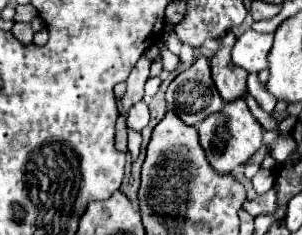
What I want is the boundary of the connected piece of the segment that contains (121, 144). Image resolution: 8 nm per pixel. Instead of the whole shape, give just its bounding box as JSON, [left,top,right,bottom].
[115,114,127,152]

